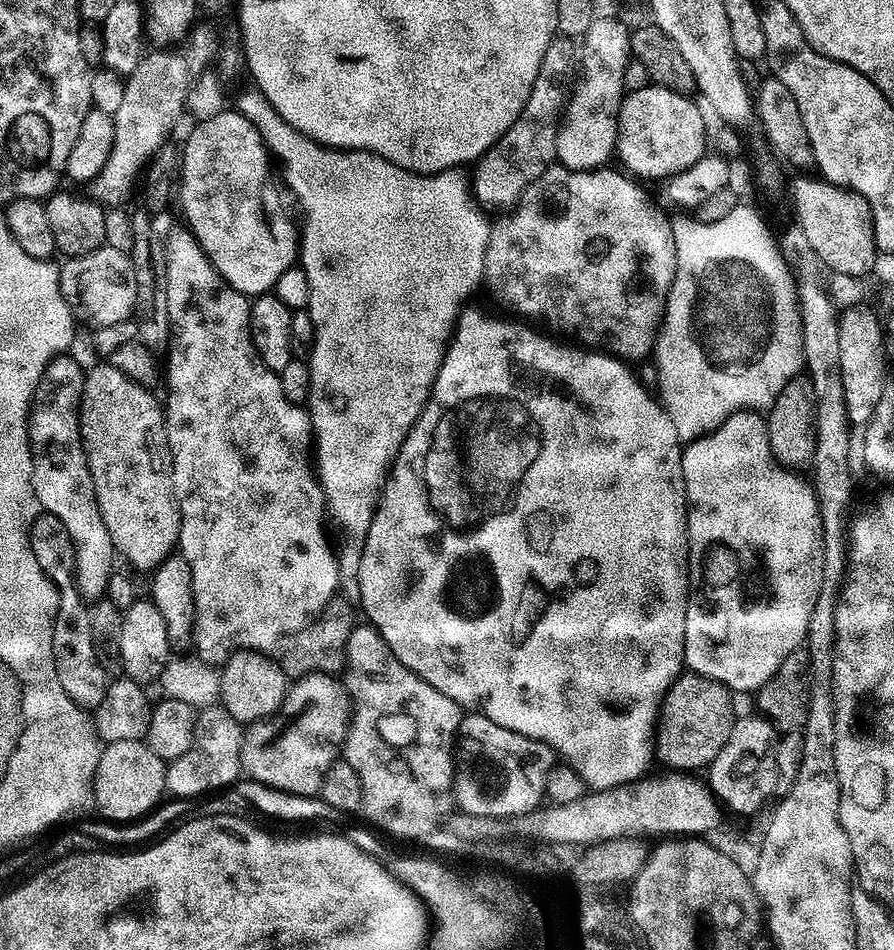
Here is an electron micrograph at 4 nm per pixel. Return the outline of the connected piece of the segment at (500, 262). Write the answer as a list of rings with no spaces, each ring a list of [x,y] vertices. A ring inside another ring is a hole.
[[[553,166],[547,168],[542,178],[535,180],[527,191],[520,196],[518,203],[507,213],[505,220],[491,227],[486,246],[486,262],[484,263],[483,283],[509,308],[517,317],[528,322],[541,320],[553,328],[553,333],[564,338],[571,338],[584,346],[591,346],[596,350],[603,350],[625,362],[640,360],[644,355],[651,353],[656,347],[656,337],[660,335],[664,323],[664,307],[668,301],[668,291],[676,273],[676,243],[672,237],[673,225],[664,221],[652,209],[647,196],[639,188],[631,175],[623,171],[615,172],[612,166],[601,167],[596,171],[572,172],[568,168]]]

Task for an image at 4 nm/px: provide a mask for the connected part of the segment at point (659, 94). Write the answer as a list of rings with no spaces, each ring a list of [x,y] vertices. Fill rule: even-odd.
[[[649,83],[647,88],[627,93],[621,102],[620,113],[617,116],[617,142],[615,155],[625,164],[633,177],[644,180],[667,181],[684,168],[694,166],[706,154],[704,148],[704,116],[698,105],[692,101],[691,95],[674,90],[660,88]]]

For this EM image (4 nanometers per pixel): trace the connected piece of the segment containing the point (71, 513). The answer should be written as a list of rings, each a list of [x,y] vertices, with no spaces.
[[[76,414],[33,415],[28,424],[28,438],[32,442],[34,494],[41,509],[66,526],[66,534],[70,534],[70,542],[76,551],[76,584],[85,601],[95,602],[108,591],[108,579],[117,567],[118,553],[110,538],[110,530],[106,530],[106,522],[102,522],[102,514],[98,510],[94,478],[90,474],[80,437],[80,417]]]

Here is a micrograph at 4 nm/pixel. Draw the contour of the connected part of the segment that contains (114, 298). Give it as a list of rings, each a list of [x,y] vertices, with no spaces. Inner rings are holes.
[[[105,246],[90,254],[65,259],[63,263],[59,265],[62,298],[66,298],[73,317],[81,325],[89,324],[89,329],[95,330],[127,320],[135,313],[136,283],[129,253]]]

